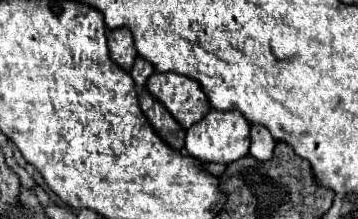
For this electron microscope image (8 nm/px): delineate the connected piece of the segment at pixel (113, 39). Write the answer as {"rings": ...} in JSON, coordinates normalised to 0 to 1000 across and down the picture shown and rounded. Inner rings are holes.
{"rings":[[[330,128],[307,137],[302,155],[302,219],[307,219],[307,265],[346,320],[363,320],[374,274],[380,274],[380,219],[374,219],[374,174],[358,128]]]}

